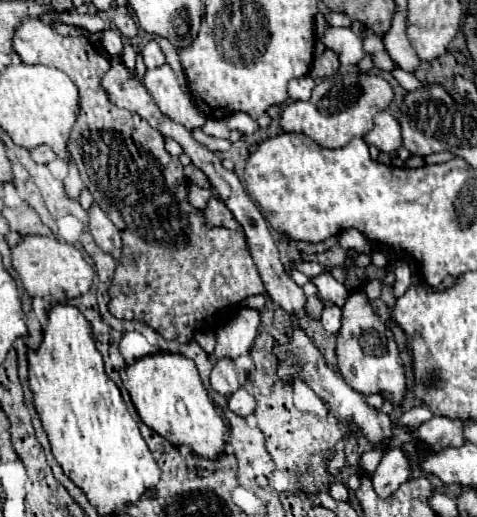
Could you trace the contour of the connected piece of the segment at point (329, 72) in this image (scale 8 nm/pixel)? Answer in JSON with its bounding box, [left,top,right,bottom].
[310,49,340,81]

